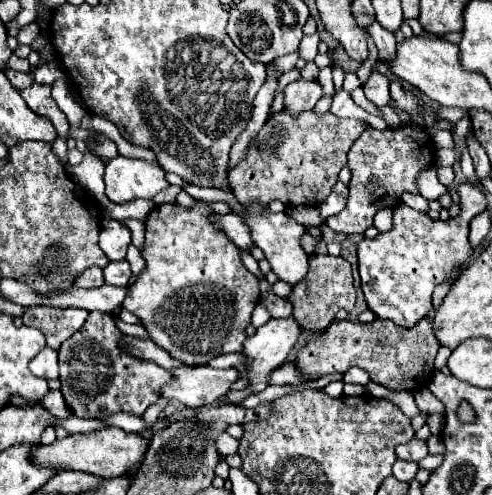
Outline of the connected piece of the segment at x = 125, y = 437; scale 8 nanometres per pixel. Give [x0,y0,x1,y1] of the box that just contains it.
[31,426,147,478]

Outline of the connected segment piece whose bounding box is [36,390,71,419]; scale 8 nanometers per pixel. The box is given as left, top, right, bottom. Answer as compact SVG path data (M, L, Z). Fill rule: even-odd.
M51 390L47 396L44 396L36 404L41 404L44 408L47 408L54 416L59 419L66 419L71 415L71 410L67 408L63 396L59 390Z

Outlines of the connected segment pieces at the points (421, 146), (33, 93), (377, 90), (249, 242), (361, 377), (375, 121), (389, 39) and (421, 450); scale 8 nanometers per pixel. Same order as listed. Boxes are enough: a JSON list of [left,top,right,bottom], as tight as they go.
[[325,124,435,234],[21,84,69,140],[363,72,389,106],[213,214,255,250],[343,368,369,386],[329,90,387,128],[367,20,397,60],[395,440,427,462]]

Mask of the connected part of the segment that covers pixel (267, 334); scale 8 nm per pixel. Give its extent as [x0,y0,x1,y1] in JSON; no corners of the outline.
[241,316,299,394]

